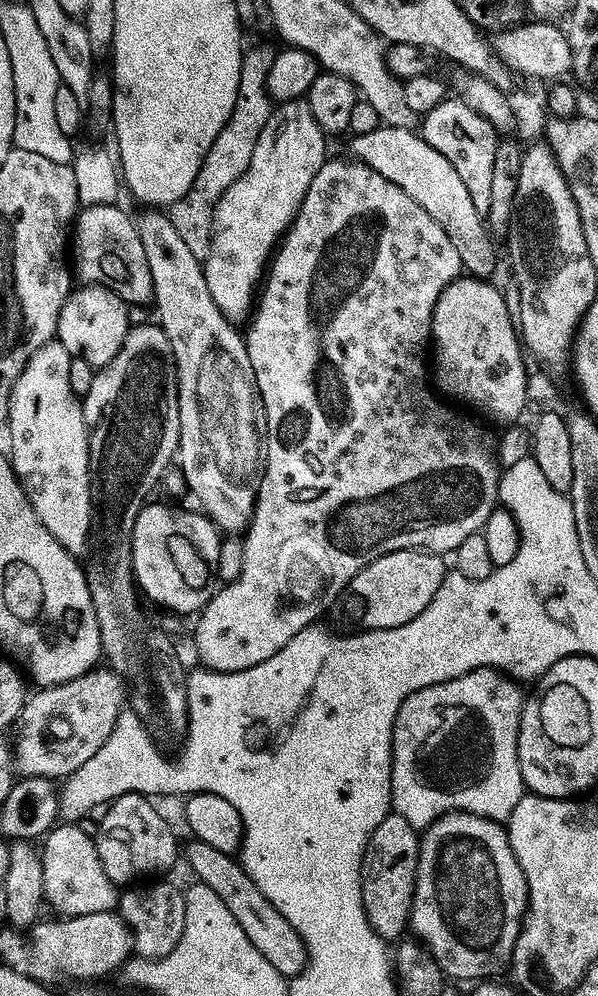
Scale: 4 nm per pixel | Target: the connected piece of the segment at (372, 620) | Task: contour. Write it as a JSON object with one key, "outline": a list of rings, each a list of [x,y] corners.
{"outline":[[[419,548],[410,550],[394,550],[390,554],[382,554],[374,558],[350,581],[340,594],[338,609],[340,616],[356,630],[386,630],[397,628],[410,618],[418,618],[426,606],[430,606],[430,598],[438,594],[438,586],[442,586],[446,569],[443,555],[425,552]]]}

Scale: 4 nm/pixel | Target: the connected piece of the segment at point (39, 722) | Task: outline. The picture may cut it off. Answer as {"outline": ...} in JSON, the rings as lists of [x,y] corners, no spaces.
{"outline":[[[107,666],[97,667],[95,670],[82,674],[65,684],[50,684],[41,687],[27,697],[24,709],[14,725],[14,759],[16,770],[21,777],[42,776],[49,778],[67,778],[78,770],[84,762],[94,758],[98,750],[110,738],[114,726],[118,722],[120,713],[126,708],[126,685],[117,672]]]}

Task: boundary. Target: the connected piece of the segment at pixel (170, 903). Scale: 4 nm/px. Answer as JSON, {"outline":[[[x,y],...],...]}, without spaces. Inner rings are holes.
{"outline":[[[156,882],[125,887],[118,896],[118,913],[133,936],[135,955],[145,956],[143,959],[148,962],[170,954],[170,950],[178,946],[178,938],[182,938],[182,930],[186,926],[184,892],[172,884],[152,883]],[[140,886],[141,888],[136,888]]]}

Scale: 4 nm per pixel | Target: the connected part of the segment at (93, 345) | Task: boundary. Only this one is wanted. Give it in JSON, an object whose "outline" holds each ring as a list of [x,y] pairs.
{"outline":[[[88,284],[80,287],[69,295],[62,306],[56,336],[72,357],[81,356],[93,369],[99,370],[108,365],[118,354],[126,334],[130,331],[128,324],[130,308],[117,292],[113,292],[103,284]]]}

